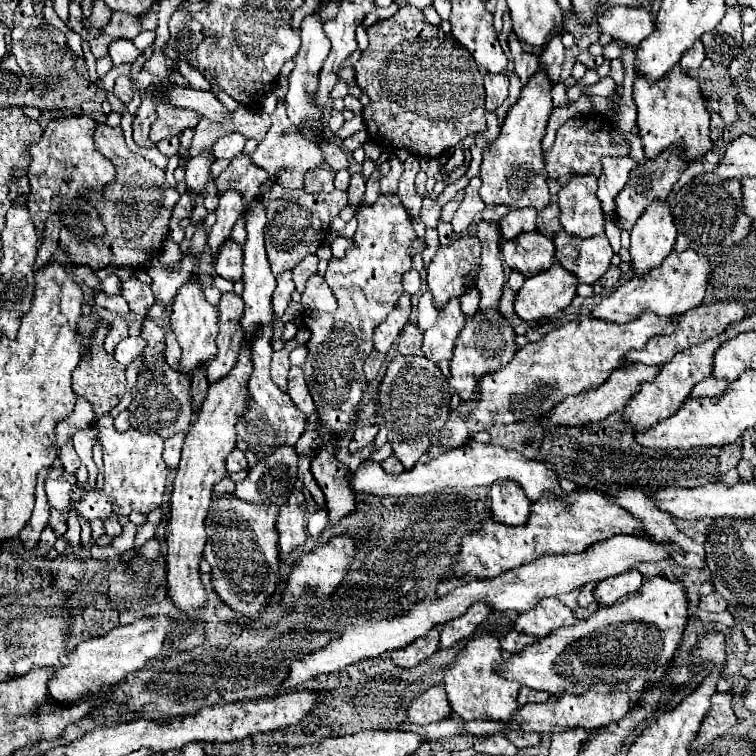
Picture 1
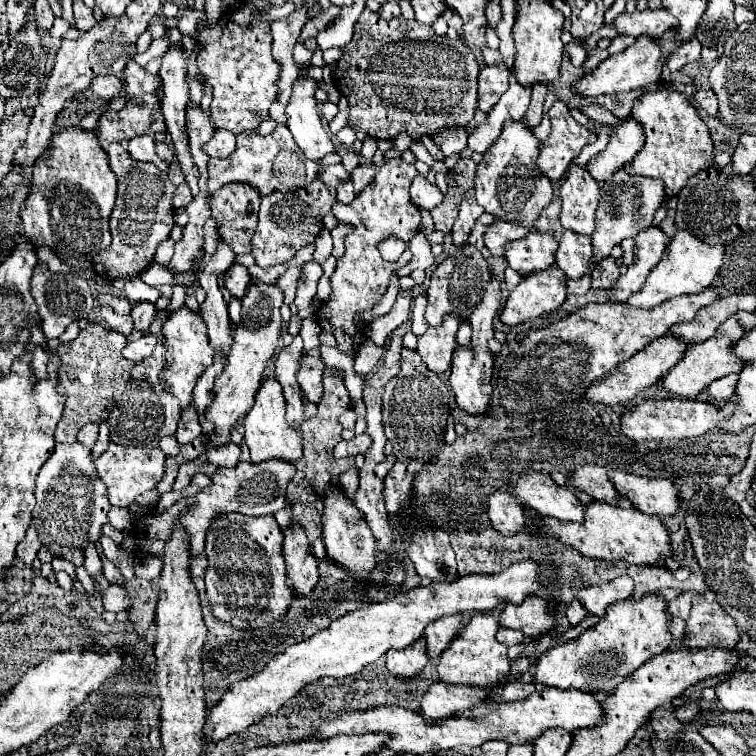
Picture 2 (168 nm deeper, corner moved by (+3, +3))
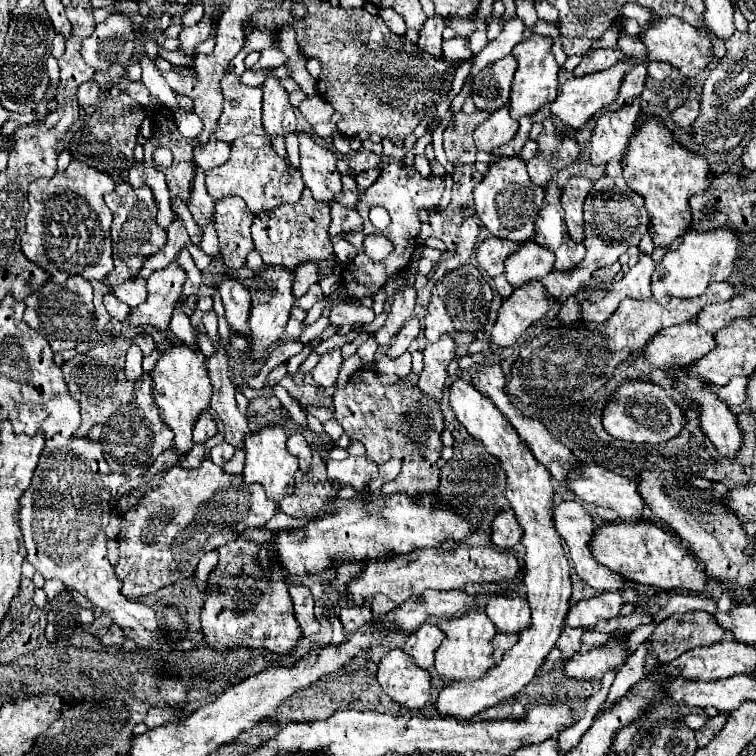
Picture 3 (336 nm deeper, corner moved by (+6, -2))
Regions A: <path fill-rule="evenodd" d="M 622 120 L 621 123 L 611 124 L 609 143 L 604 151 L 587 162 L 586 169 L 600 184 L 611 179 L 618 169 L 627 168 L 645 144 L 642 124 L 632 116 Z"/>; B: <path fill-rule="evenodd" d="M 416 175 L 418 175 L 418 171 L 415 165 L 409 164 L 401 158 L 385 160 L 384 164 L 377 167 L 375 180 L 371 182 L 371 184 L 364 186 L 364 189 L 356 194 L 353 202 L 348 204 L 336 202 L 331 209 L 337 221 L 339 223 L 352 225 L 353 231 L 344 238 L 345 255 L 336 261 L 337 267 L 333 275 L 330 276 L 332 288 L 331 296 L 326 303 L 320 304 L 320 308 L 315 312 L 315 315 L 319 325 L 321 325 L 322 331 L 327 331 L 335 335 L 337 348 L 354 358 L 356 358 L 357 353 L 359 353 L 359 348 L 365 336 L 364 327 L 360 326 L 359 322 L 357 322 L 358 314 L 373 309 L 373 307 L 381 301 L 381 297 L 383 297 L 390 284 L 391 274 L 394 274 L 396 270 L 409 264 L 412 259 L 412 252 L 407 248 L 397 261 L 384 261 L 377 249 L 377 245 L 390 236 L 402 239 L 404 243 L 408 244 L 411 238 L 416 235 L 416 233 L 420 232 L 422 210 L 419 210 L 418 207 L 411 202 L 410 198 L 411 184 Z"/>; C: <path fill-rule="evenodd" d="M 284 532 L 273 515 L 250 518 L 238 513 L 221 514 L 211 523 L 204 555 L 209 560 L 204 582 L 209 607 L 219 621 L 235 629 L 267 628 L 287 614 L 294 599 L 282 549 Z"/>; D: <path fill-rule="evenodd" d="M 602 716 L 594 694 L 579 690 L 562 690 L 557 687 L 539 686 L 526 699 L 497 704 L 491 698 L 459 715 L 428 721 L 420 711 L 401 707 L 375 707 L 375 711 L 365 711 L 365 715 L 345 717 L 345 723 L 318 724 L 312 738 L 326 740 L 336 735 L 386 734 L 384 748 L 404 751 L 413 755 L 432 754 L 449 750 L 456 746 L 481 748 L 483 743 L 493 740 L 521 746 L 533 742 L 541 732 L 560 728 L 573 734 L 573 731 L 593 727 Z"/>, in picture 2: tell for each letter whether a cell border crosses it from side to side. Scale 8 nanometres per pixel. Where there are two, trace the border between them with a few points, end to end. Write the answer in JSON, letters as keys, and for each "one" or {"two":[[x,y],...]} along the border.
{"A":"one","B":"one","C":"one","D":"one"}

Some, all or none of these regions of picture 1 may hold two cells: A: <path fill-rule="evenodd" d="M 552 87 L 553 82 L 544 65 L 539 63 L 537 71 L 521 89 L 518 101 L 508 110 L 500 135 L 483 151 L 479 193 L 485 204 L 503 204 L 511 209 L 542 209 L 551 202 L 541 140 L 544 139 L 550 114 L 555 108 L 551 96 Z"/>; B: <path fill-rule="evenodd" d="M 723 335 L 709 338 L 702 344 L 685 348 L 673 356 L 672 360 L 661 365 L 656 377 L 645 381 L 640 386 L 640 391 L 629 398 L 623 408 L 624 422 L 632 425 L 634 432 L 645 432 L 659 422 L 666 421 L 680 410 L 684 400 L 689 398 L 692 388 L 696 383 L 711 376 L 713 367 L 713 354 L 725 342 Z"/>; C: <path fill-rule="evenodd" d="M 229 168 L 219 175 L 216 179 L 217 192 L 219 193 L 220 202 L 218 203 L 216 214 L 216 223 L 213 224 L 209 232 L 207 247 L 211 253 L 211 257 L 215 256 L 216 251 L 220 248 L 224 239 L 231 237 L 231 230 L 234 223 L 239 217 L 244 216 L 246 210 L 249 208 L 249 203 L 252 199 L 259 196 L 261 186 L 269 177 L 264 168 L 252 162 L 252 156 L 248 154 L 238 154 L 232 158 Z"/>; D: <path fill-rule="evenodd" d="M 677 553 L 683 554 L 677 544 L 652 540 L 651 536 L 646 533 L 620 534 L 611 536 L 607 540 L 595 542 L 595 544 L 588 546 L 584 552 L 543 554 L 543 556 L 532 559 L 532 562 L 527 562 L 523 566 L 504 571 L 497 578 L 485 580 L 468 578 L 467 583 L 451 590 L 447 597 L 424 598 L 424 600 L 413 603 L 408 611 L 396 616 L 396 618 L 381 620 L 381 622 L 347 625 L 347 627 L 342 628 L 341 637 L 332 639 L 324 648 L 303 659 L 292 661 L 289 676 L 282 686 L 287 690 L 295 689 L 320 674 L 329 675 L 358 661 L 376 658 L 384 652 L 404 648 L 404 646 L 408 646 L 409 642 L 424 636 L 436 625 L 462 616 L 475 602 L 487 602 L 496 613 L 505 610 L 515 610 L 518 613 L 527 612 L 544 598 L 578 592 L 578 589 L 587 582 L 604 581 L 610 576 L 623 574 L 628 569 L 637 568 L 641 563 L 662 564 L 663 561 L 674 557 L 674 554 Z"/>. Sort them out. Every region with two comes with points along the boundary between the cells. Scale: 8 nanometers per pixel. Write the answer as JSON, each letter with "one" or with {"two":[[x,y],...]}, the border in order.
{"A":"one","B":"one","C":{"two":[[221,195],[228,188],[237,189],[243,196],[243,208],[245,210]]},"D":"one"}

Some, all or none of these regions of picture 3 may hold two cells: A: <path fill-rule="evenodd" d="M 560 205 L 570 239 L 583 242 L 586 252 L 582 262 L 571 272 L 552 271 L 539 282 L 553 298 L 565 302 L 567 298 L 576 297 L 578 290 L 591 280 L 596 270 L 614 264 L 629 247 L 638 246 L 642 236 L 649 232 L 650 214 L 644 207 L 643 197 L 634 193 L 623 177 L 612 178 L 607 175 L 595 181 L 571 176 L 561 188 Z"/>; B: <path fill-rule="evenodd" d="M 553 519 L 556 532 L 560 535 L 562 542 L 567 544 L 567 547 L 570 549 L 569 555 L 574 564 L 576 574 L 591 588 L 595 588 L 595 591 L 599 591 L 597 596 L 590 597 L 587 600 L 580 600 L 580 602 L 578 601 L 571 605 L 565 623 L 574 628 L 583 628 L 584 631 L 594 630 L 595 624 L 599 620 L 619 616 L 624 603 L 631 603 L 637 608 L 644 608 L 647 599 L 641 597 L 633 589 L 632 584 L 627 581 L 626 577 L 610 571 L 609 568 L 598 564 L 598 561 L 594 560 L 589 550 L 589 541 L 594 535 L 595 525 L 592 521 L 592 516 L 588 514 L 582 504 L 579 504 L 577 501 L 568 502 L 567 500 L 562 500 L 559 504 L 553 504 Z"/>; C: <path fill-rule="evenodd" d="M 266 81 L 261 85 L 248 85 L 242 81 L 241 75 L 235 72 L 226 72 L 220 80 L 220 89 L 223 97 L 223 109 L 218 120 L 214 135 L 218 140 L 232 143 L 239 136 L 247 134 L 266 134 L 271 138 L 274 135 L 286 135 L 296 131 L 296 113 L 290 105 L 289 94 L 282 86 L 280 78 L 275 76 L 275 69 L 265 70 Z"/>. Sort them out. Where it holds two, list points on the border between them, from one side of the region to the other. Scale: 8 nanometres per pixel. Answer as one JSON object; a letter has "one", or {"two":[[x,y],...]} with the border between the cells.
{"A":{"two":[[594,181],[583,201],[583,241]]},"B":{"two":[[599,593],[603,591],[617,591],[622,596],[623,603]]},"C":{"two":[[262,84],[261,122],[262,130],[265,133]]}}

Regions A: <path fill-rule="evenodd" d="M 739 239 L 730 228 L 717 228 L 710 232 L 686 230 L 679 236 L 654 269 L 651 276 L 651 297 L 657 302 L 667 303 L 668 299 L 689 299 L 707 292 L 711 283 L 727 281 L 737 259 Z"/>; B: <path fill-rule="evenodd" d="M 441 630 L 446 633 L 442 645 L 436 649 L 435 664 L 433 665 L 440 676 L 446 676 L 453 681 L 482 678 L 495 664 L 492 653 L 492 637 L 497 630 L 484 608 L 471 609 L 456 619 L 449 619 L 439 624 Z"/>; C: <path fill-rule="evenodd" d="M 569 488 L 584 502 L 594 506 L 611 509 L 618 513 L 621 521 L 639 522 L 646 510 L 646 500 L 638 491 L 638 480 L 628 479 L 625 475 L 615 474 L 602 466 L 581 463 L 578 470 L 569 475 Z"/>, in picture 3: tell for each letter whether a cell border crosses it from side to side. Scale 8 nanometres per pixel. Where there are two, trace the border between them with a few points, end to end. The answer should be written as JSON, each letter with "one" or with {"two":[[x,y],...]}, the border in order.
{"A":"one","B":"one","C":"one"}

